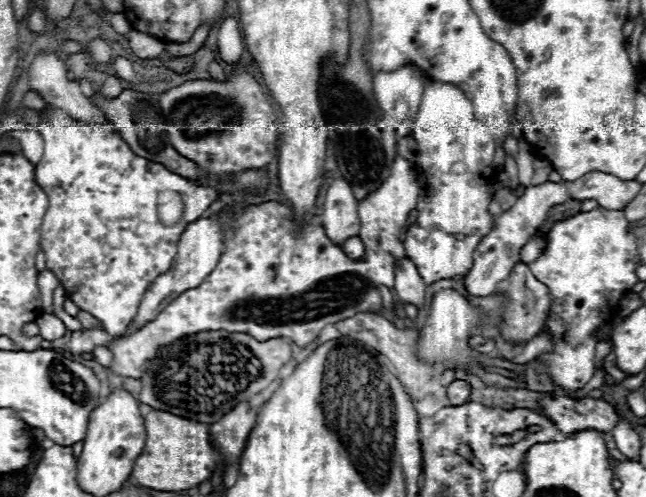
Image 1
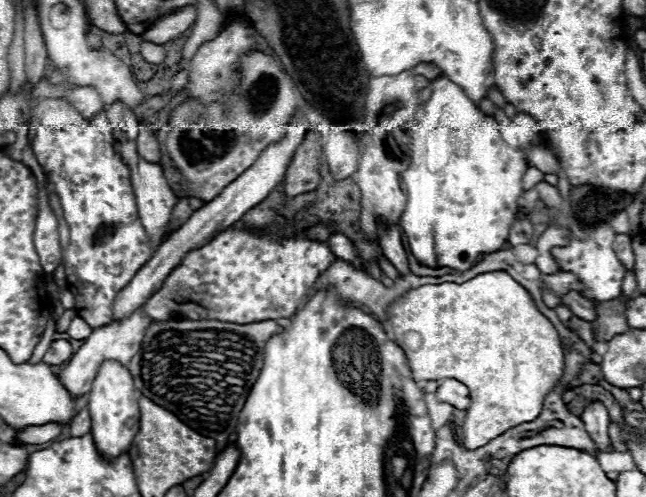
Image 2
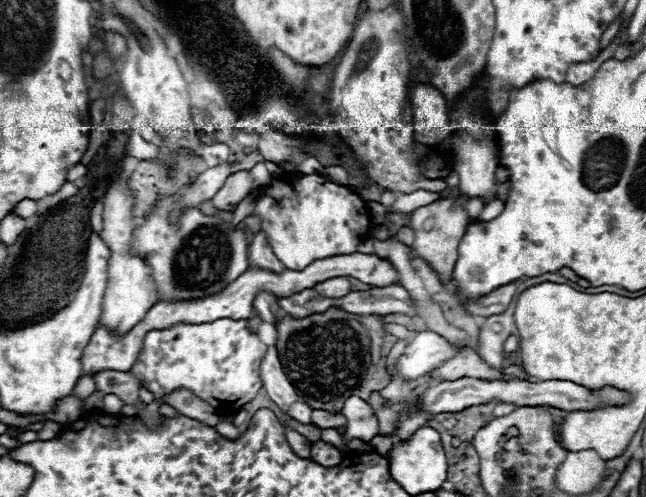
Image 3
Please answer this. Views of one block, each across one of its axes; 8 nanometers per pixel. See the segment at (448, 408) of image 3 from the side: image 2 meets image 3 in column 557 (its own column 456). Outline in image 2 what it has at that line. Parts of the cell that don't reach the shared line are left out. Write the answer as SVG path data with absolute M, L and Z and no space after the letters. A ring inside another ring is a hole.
M442 380L440 388L436 390L436 398L442 402L448 402L450 406L458 410L466 410L470 406L468 400L468 388L460 384L458 380Z

